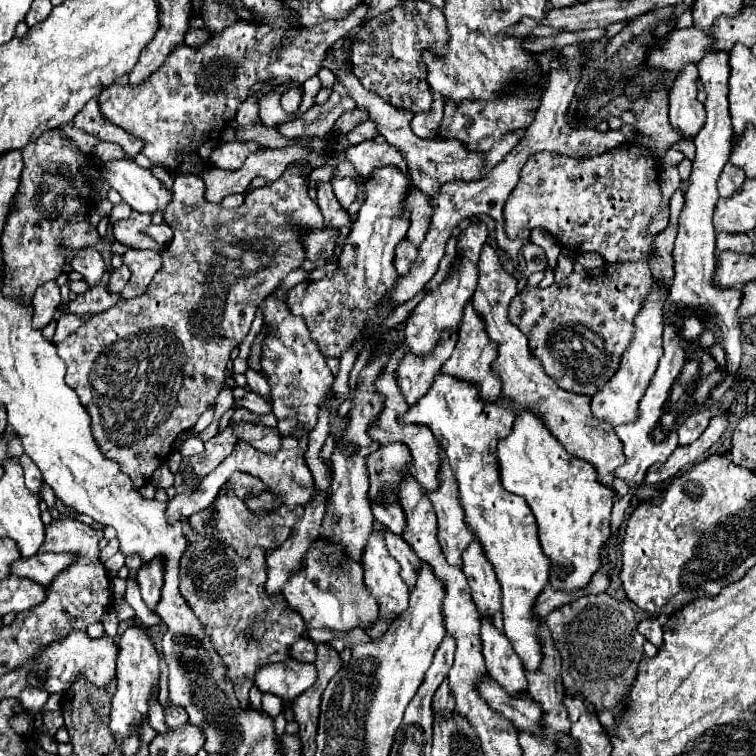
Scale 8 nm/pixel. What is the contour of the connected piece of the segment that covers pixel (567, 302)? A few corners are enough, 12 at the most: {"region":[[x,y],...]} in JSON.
{"region":[[647,259],[517,293],[509,319],[561,389],[615,375]]}

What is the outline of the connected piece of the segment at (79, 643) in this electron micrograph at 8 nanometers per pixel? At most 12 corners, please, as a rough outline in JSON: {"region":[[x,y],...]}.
{"region":[[73,631],[35,659],[27,679],[63,695],[83,677],[97,687],[115,679],[111,637]]}

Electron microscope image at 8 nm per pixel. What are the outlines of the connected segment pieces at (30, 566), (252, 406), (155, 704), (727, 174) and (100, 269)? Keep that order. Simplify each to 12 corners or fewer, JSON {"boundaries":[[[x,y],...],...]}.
{"boundaries":[[[37,553],[11,563],[9,573],[49,585],[75,555]],[[233,389],[235,409],[255,415],[271,413],[271,401],[253,391]],[[157,687],[149,699],[149,723],[157,733],[165,733],[165,713],[157,699]],[[731,163],[719,177],[719,195],[731,197],[745,181],[744,171]],[[93,247],[79,249],[71,269],[81,273],[89,287],[101,283],[103,257]]]}

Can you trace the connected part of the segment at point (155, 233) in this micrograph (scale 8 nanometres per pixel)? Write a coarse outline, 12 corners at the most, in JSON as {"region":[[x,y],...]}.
{"region":[[167,223],[147,225],[143,233],[161,249],[171,243],[173,231]]}

